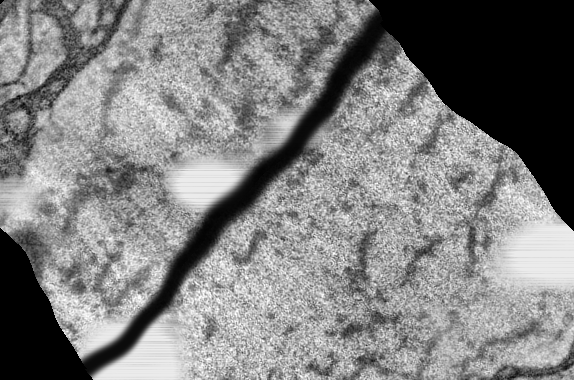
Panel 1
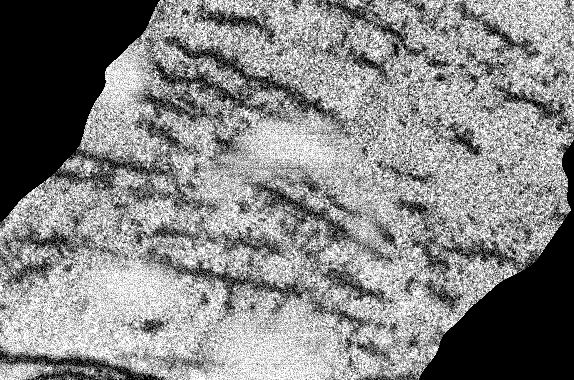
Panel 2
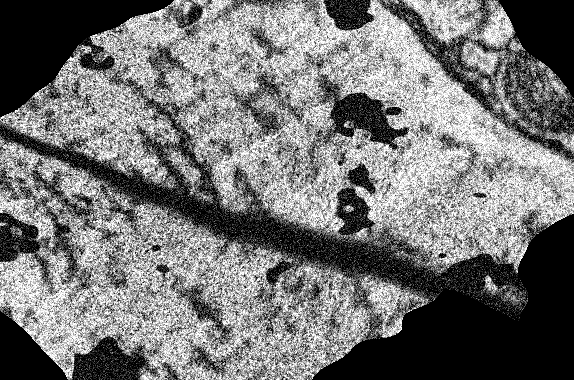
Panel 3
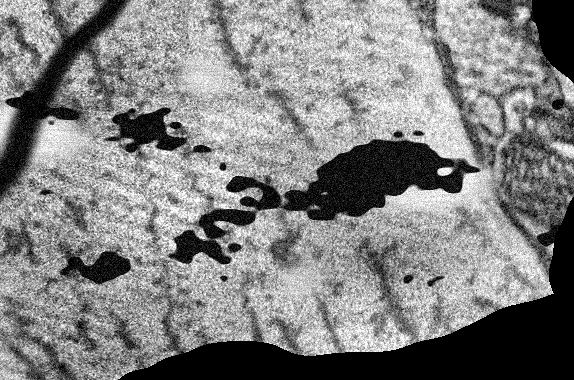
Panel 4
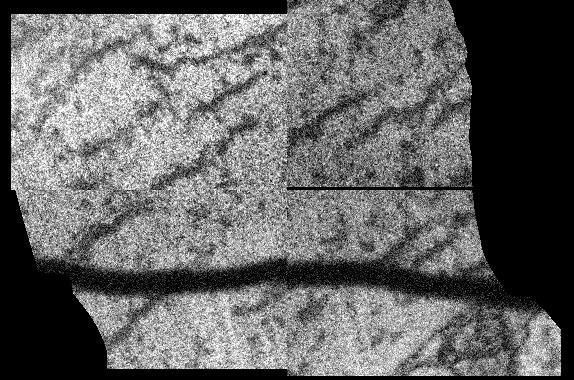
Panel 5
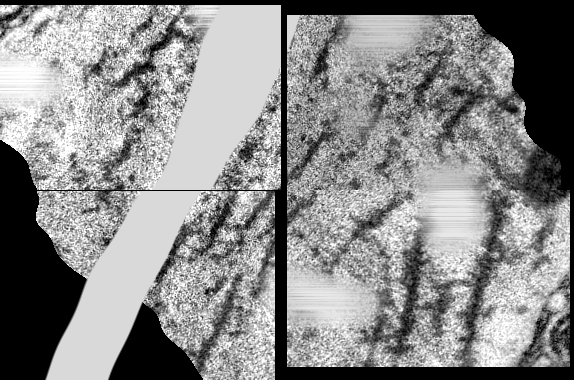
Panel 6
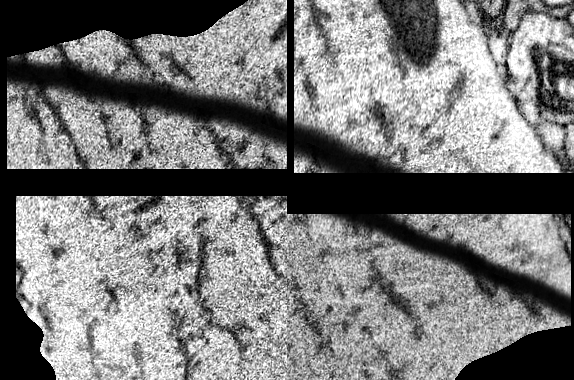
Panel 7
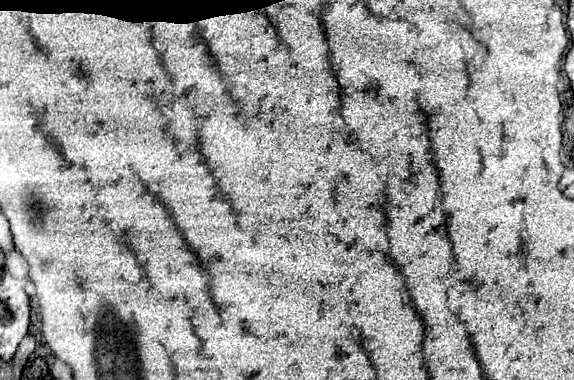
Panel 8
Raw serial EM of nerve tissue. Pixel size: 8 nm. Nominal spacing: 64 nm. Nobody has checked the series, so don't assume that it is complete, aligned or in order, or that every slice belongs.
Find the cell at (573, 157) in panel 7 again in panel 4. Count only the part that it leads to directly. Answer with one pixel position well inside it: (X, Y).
(490, 114)

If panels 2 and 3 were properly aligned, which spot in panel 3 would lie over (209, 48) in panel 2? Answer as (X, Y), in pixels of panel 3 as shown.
(276, 324)

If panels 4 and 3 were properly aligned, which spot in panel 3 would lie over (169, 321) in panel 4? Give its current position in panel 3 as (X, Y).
(291, 352)

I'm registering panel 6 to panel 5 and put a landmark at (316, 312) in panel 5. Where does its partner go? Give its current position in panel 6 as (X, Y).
(458, 276)

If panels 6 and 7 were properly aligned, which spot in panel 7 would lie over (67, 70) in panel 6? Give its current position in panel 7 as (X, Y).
(101, 345)

